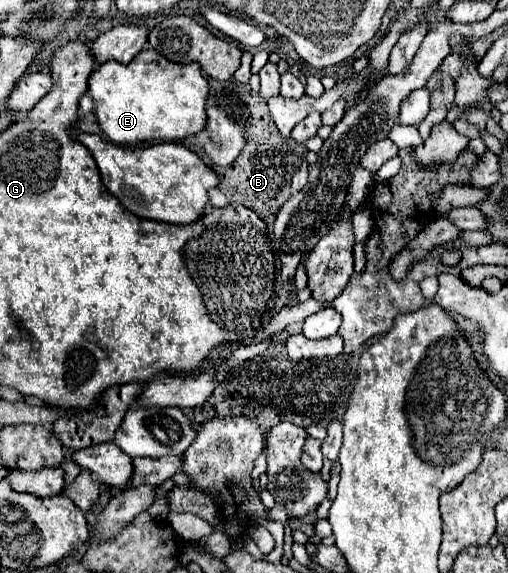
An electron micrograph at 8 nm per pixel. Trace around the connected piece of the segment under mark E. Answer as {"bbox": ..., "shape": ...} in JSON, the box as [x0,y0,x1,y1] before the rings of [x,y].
{"bbox":[87,49,207,145],"shape":[[[143,49],[129,65],[107,61],[91,77],[87,93],[95,101],[95,115],[103,133],[119,145],[159,143],[183,139],[205,127],[207,81],[197,63],[169,63],[157,51]]]}

